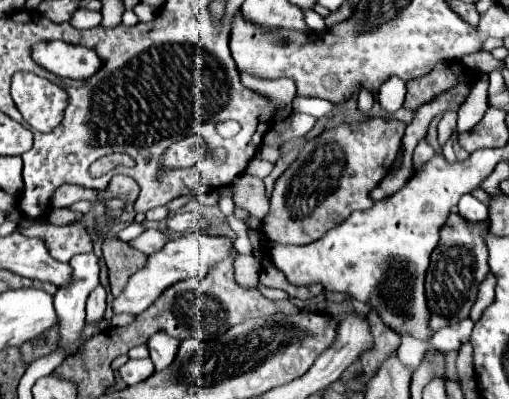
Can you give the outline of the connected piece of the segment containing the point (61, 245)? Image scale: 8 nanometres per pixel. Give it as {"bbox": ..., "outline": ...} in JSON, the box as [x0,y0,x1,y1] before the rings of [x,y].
{"bbox":[16,223,93,263],"outline":[[[36,223],[28,228],[17,227],[16,231],[27,237],[39,237],[45,241],[53,259],[67,263],[77,253],[89,253],[93,249],[91,237],[81,225],[55,226],[50,223]]]}

